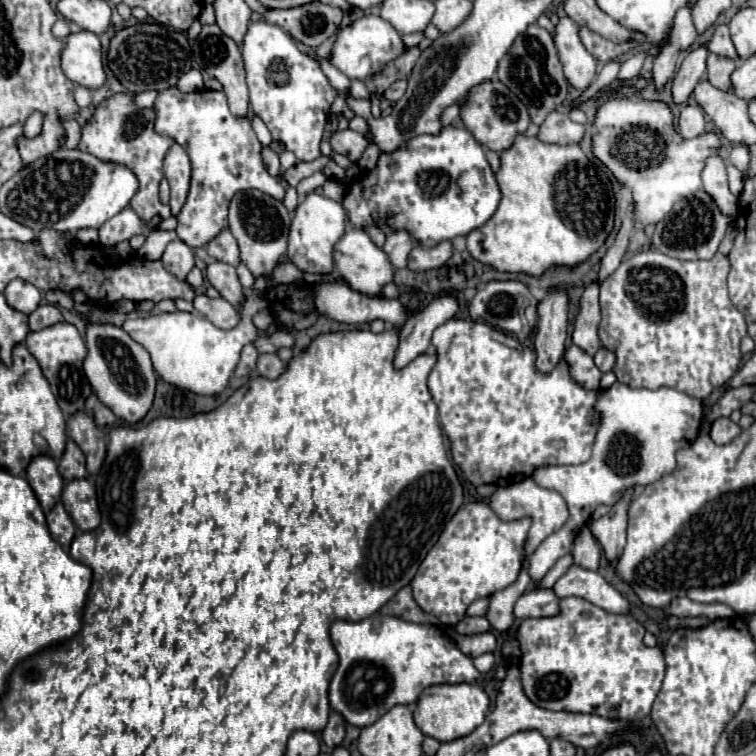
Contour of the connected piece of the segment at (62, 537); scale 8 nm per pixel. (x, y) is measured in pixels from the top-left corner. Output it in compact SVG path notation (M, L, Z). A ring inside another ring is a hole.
M58 502L58 504L48 512L46 522L48 522L48 528L50 528L52 538L54 538L64 550L68 550L68 548L70 548L70 542L72 542L74 536L76 536L76 526L74 526L72 518L68 516L68 512L64 510L62 502Z

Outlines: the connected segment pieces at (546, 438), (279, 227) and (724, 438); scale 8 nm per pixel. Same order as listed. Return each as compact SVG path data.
M450 318L434 330L432 348L436 352L436 366L428 376L428 388L438 406L442 428L450 438L452 458L468 482L474 486L510 486L532 476L540 466L582 464L590 458L596 434L592 420L596 418L594 402L598 392L578 386L568 376L564 362L552 374L542 376L534 366L536 356L530 348L486 324L458 318Z
M258 190L240 192L232 198L230 232L238 240L240 258L248 266L248 270L254 274L254 278L272 276L274 268L280 264L280 258L286 254L288 230L290 230L290 214L280 200L274 200L272 196L258 192Z
M718 418L718 420L712 422L710 438L712 438L716 444L728 444L728 442L732 442L738 434L740 434L740 426L734 424L730 418Z

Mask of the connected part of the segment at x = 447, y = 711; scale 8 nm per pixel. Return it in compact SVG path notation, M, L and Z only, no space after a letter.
M440 684L440 686L430 686L426 688L416 704L414 720L416 726L426 734L436 738L438 742L452 742L456 738L468 736L474 728L478 728L486 712L490 708L488 694L476 686L476 684Z

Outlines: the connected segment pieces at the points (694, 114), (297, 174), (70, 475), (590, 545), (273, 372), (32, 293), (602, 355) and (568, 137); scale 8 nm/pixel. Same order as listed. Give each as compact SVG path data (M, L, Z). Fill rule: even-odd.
M686 106L680 114L680 120L678 120L678 134L682 138L694 138L698 134L702 134L706 128L706 122L704 122L704 112L700 106Z
M320 156L314 162L296 162L296 166L292 166L290 170L284 172L284 178L286 178L286 182L290 186L296 186L300 180L304 180L304 178L312 176L314 172L322 170L330 160L332 160L330 156Z
M68 440L68 444L66 444L66 452L58 464L58 472L62 474L62 478L66 482L70 482L74 478L88 478L86 458L84 458L82 450L72 440Z
M582 528L578 532L578 536L574 540L574 546L572 546L572 556L574 556L574 562L578 566L584 566L588 570L598 568L598 562L601 559L601 548L588 528Z
M262 354L258 358L258 366L256 366L258 374L264 378L278 378L282 372L286 372L286 364L276 356L276 354Z
M12 280L4 290L4 298L10 304L10 308L30 314L30 312L34 312L34 308L38 308L44 294L36 286L32 286L30 282Z
M600 348L596 352L596 356L594 356L594 362L596 362L596 366L598 366L600 372L608 372L614 366L614 354L610 350L606 350L606 348Z
M552 112L540 126L538 138L542 142L552 142L552 144L580 144L584 138L584 124L572 122L568 114L562 112Z

